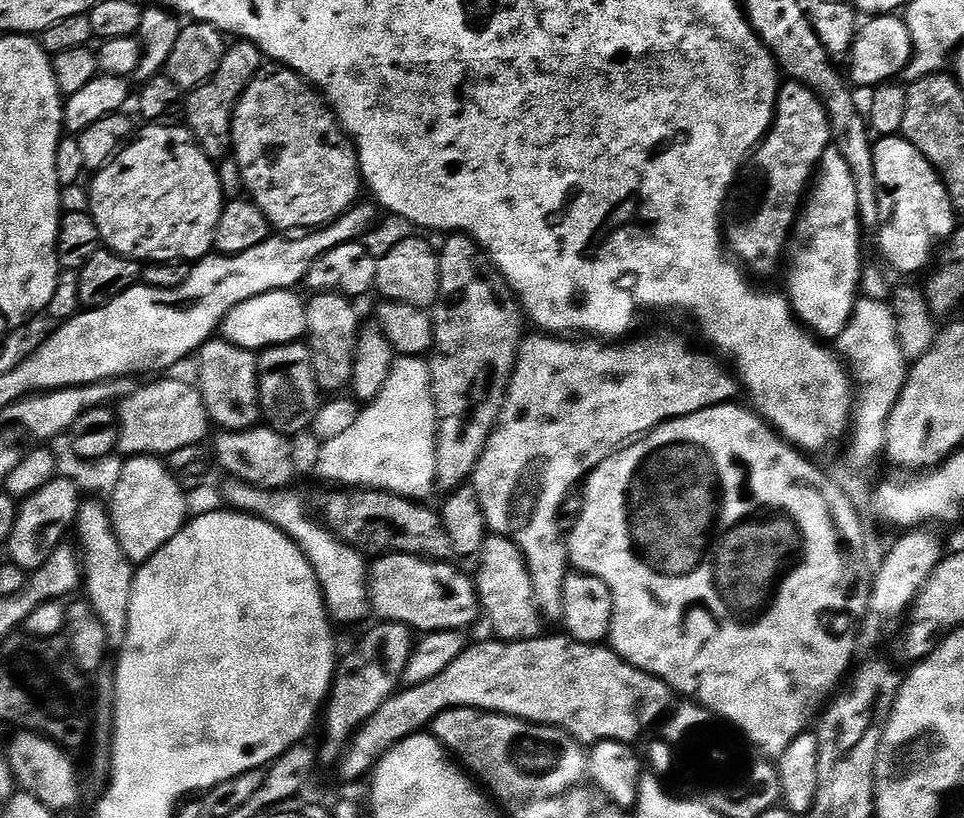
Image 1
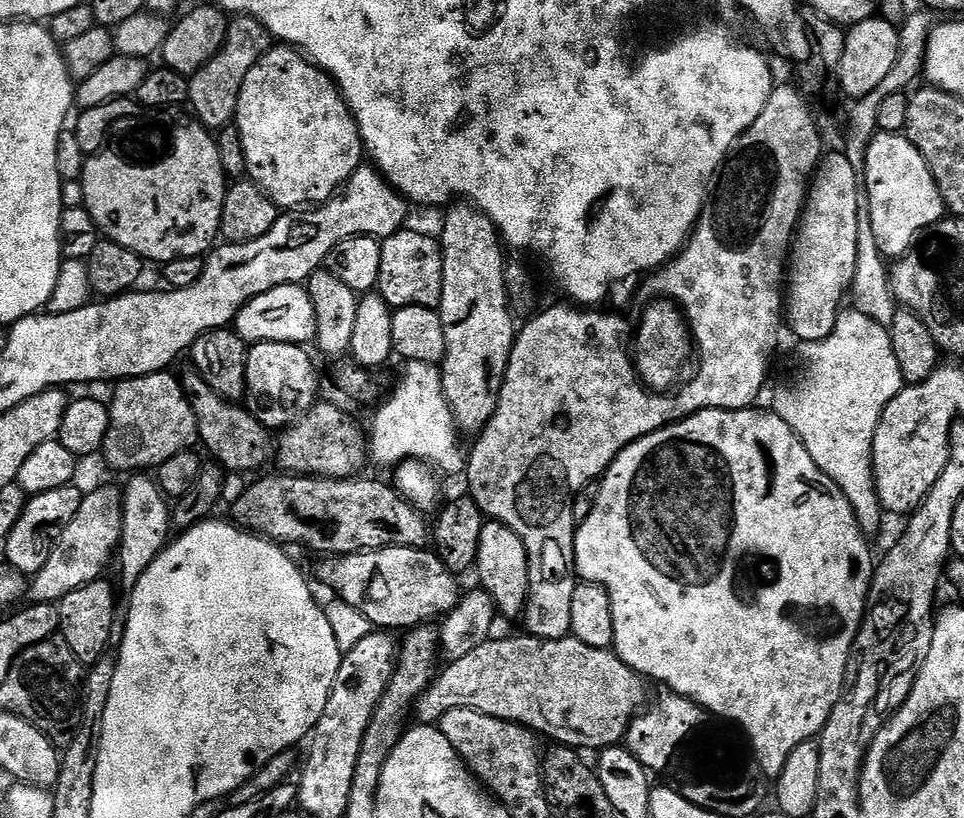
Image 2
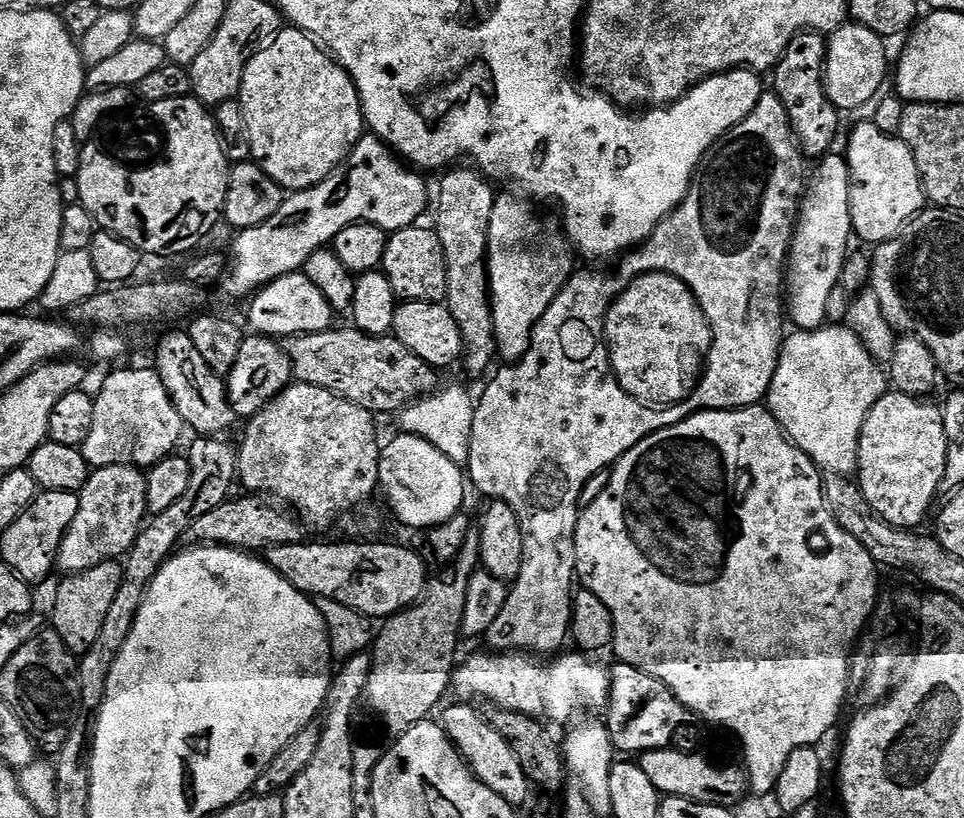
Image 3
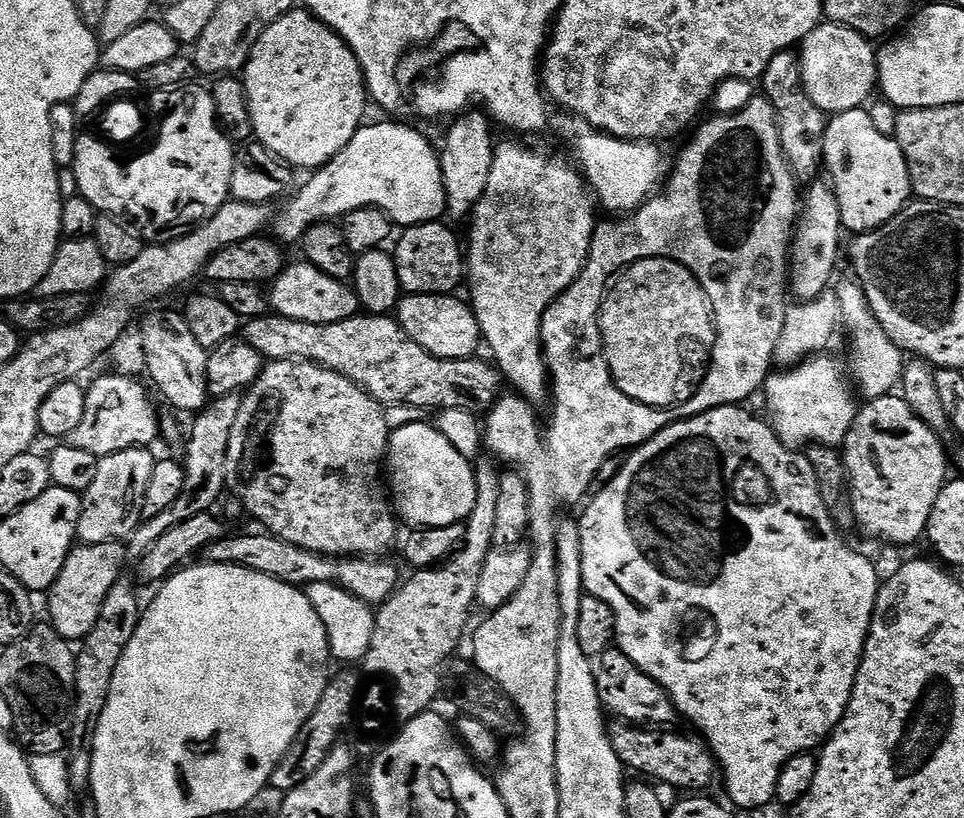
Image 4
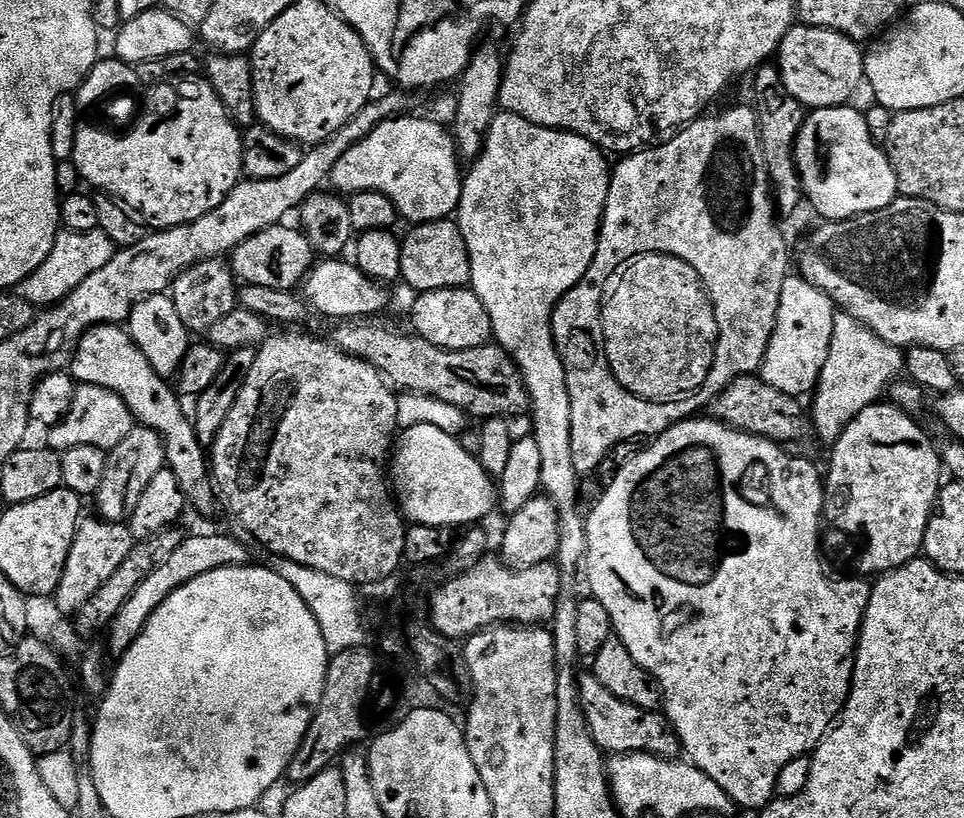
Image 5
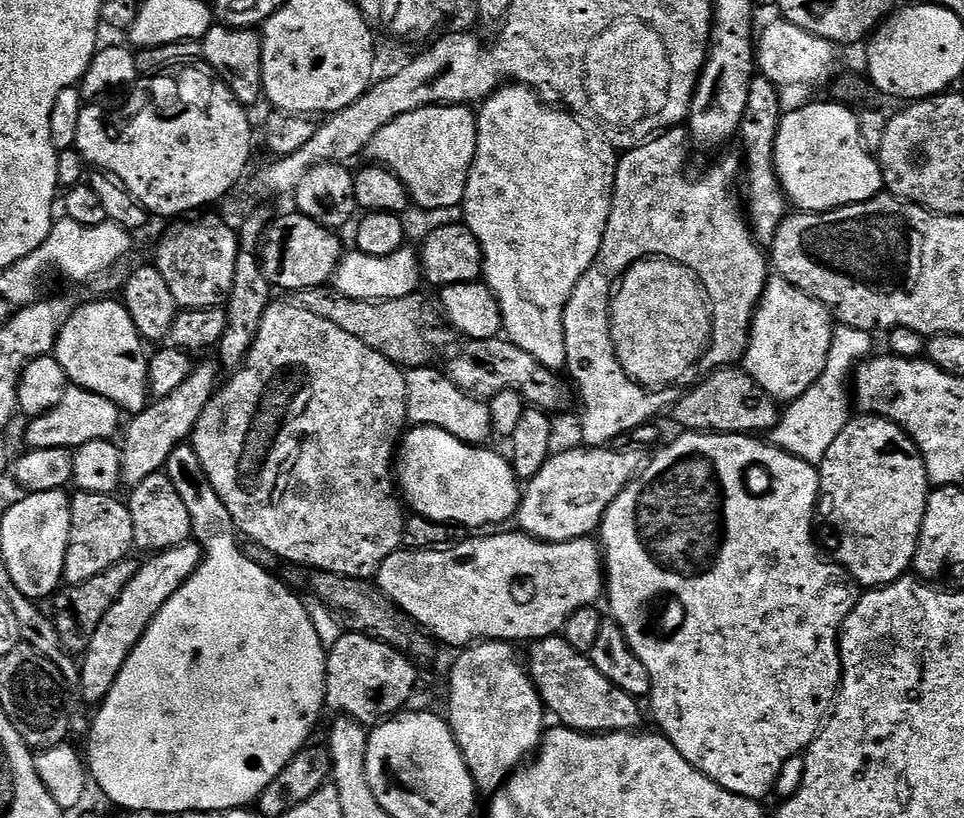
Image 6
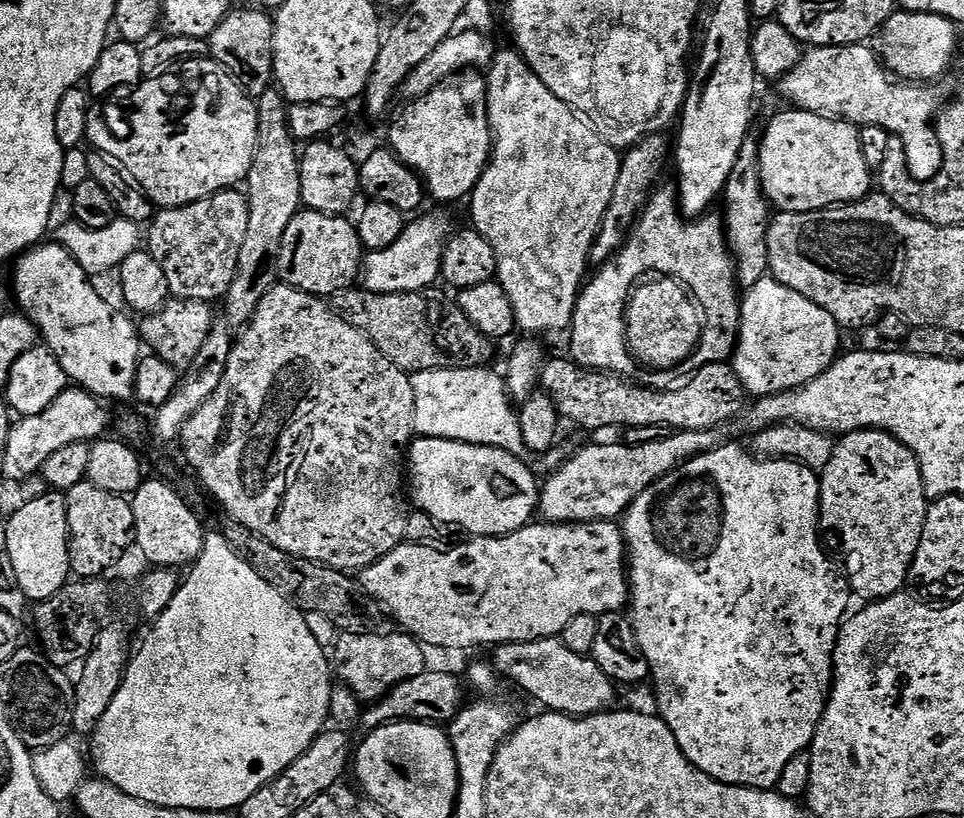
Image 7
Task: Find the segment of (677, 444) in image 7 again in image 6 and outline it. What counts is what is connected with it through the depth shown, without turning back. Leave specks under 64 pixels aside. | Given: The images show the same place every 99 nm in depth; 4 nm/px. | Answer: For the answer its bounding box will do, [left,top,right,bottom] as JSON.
[518,446,646,544]

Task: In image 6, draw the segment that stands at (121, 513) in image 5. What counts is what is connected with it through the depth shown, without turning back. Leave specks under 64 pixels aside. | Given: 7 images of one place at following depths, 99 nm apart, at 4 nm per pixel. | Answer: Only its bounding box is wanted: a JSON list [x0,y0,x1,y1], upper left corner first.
[122,359,222,485]

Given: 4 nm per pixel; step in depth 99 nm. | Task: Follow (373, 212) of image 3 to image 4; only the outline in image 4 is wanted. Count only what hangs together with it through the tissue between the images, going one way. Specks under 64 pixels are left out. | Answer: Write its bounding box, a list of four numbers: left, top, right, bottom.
[279,122,448,245]

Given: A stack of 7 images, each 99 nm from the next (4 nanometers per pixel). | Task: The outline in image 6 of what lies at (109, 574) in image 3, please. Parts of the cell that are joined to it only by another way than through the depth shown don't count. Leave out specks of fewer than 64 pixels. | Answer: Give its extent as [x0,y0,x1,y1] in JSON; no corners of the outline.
[64,491,136,585]

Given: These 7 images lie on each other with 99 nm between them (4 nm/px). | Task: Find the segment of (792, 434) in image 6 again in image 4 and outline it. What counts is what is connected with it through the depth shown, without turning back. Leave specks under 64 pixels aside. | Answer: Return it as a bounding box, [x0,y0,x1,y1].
[834,278,906,401]

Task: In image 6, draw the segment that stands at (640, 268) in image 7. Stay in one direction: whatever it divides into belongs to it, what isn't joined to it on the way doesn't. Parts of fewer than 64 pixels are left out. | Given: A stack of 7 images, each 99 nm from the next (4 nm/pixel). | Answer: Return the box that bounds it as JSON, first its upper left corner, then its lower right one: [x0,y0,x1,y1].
[564,126,770,448]

